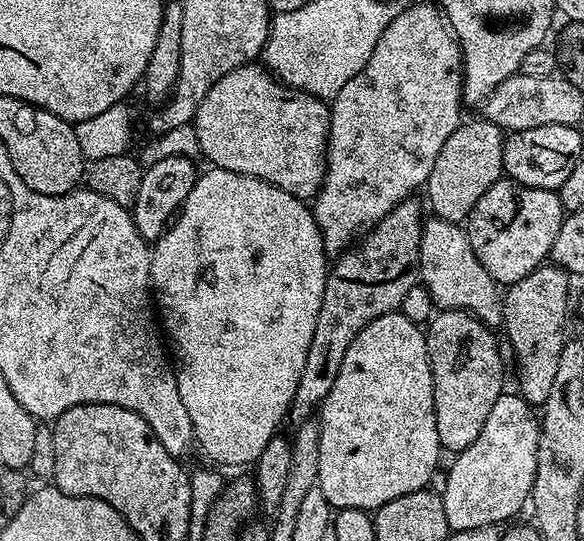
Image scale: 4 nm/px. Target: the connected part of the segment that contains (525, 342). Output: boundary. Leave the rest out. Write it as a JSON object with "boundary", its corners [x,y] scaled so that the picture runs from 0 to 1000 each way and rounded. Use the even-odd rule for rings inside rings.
{"boundary":[[[933,488],[908,503],[908,510],[894,510],[894,518],[868,530],[860,543],[860,612],[870,621],[890,675],[887,726],[914,754],[930,752],[955,693],[957,665],[969,634],[966,601],[973,595],[973,519],[971,499],[950,488]]]}

